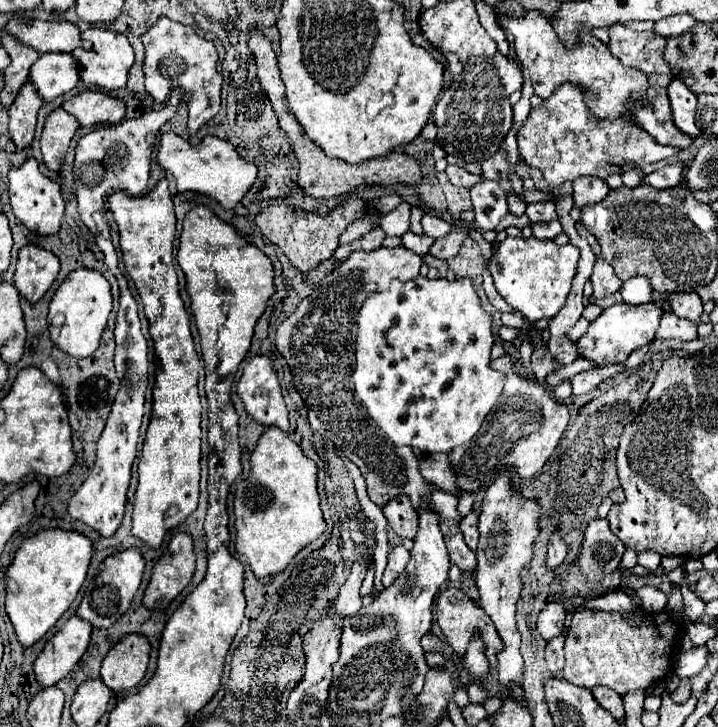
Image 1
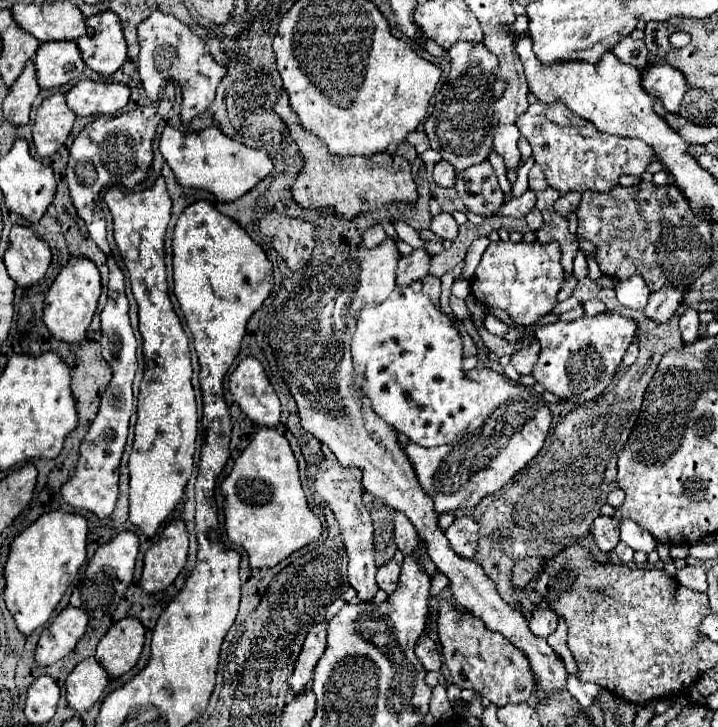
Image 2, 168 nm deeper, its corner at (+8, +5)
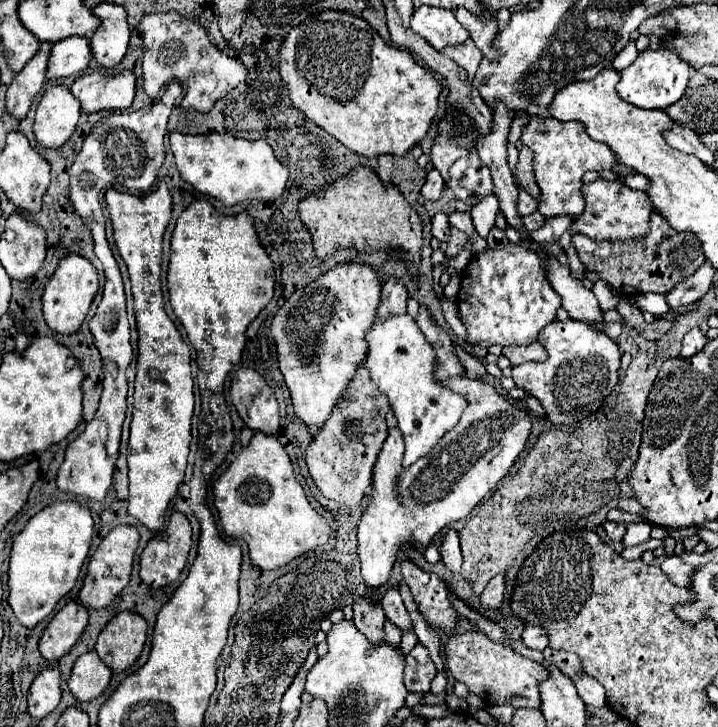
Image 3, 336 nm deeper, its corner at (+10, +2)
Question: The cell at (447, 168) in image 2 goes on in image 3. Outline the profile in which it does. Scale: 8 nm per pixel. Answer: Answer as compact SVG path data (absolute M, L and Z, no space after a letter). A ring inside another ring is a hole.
M430 169L428 179L426 179L426 183L422 185L422 189L420 189L420 195L424 195L424 197L430 199L430 201L436 201L436 199L440 199L442 189L444 189L444 179L440 177L440 171Z

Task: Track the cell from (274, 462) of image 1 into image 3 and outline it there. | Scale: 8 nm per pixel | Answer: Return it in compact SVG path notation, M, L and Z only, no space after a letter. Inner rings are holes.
M254 433L250 445L214 483L214 505L224 533L244 539L252 563L264 571L284 567L306 551L326 545L332 533L330 523L308 503L284 447L264 433Z

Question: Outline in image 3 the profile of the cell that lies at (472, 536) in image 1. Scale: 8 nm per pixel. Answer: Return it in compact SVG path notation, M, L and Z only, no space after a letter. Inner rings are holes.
M450 529L450 531L446 533L446 537L442 539L442 545L440 545L440 557L442 557L442 563L444 563L452 573L460 573L462 553L460 553L460 543L458 543L458 531Z

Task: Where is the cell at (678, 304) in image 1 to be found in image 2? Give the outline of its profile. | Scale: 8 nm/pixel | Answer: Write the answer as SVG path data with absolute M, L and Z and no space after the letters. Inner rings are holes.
M684 306L684 312L680 314L680 332L684 342L694 342L698 338L698 312L692 306Z

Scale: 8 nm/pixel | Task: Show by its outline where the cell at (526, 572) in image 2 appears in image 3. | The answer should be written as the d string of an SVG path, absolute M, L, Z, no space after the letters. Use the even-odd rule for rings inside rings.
M496 575L494 579L488 581L486 589L480 595L480 605L486 609L498 609L502 599L504 599L504 575Z

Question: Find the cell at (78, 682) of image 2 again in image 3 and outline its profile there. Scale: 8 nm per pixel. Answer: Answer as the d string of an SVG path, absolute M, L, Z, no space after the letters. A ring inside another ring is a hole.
M90 651L76 659L68 687L78 701L90 701L104 693L104 689L110 683L110 677L112 677L110 667L102 663L96 651Z

